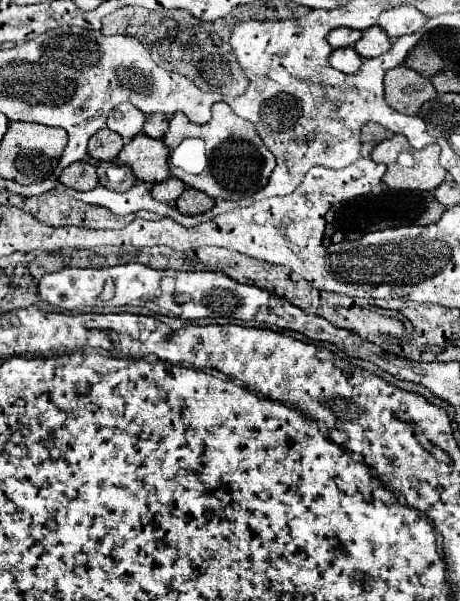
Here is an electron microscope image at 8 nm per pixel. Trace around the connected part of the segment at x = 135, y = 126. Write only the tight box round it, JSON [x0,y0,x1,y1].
[107,103,145,141]

